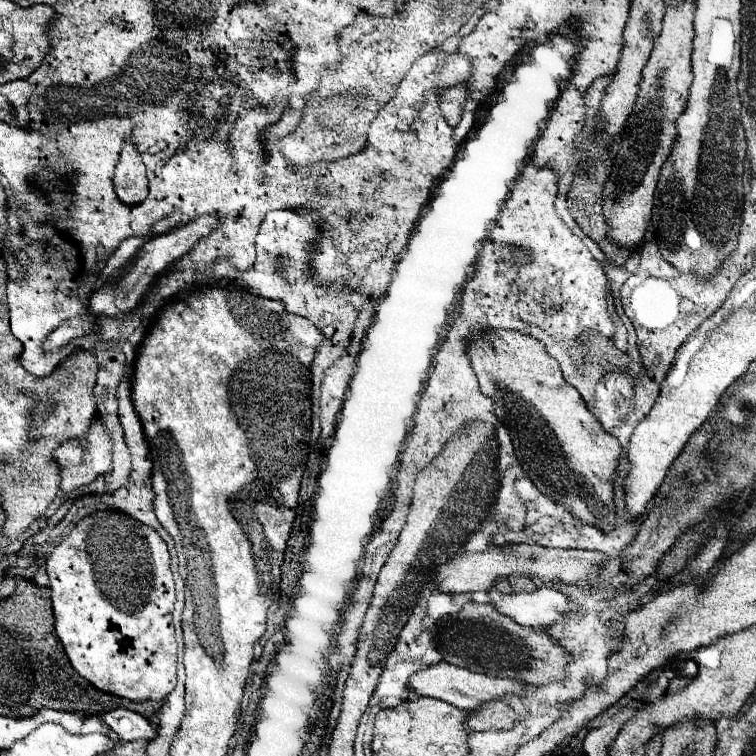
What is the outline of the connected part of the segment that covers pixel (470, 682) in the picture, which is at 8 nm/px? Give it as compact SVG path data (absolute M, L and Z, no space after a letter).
M443 661L433 663L433 665L413 673L407 687L411 691L415 691L417 695L441 699L441 701L453 703L455 707L465 709L465 711L471 711L471 709L479 707L483 701L489 701L489 699L499 699L499 697L505 697L505 695L521 695L521 685L515 685L511 679L501 679L501 677L491 677L491 675L483 675L483 673L473 673L473 671L463 669L463 667L457 667L457 665L451 665L451 663L443 663Z

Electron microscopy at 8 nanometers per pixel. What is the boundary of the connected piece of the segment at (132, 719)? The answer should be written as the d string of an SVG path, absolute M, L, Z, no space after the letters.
M113 709L101 715L105 723L119 735L119 741L151 740L157 736L150 721L129 709Z

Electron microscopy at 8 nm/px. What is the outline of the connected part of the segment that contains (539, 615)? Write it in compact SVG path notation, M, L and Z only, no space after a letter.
M551 585L537 587L535 591L519 593L501 593L495 587L487 591L491 595L491 605L503 615L511 617L519 625L541 627L561 619L571 605L563 593Z

